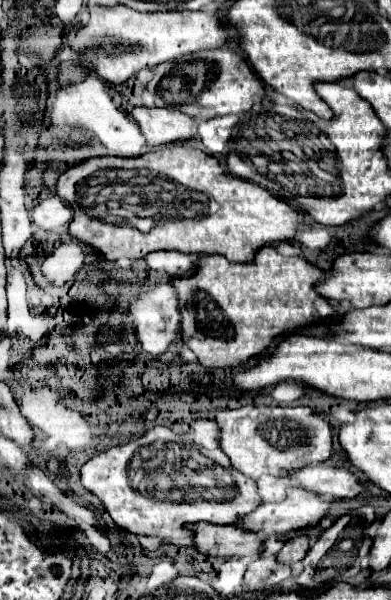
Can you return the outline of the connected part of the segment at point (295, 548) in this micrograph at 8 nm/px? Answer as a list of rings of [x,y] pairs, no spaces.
[[[298,535],[296,539],[290,539],[286,541],[286,545],[282,547],[282,551],[278,553],[278,561],[282,563],[294,563],[294,561],[300,561],[306,557],[310,549],[310,537],[308,535]]]

